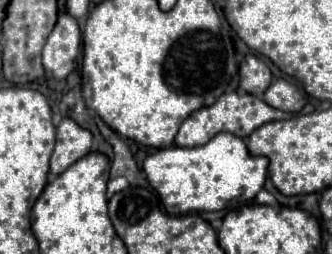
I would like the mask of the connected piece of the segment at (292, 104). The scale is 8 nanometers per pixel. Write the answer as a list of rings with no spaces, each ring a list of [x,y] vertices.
[[[276,79],[264,93],[264,101],[270,107],[276,107],[280,111],[288,111],[288,113],[300,113],[302,107],[306,105],[306,97],[302,95],[302,91],[284,81],[284,79]]]

